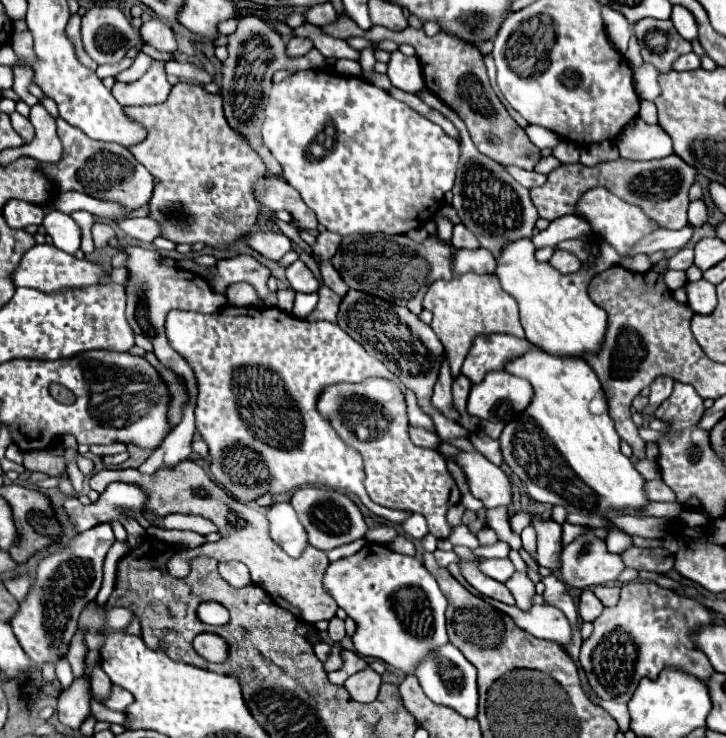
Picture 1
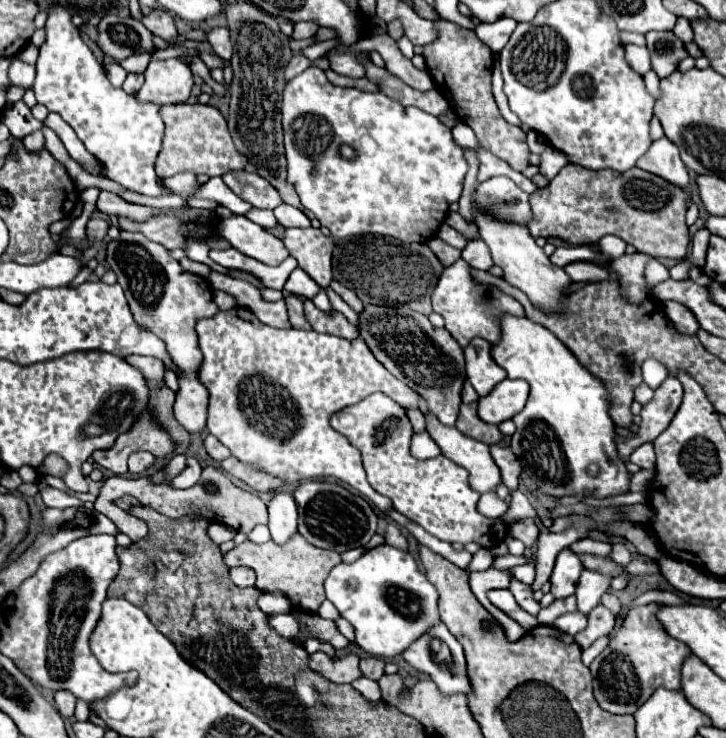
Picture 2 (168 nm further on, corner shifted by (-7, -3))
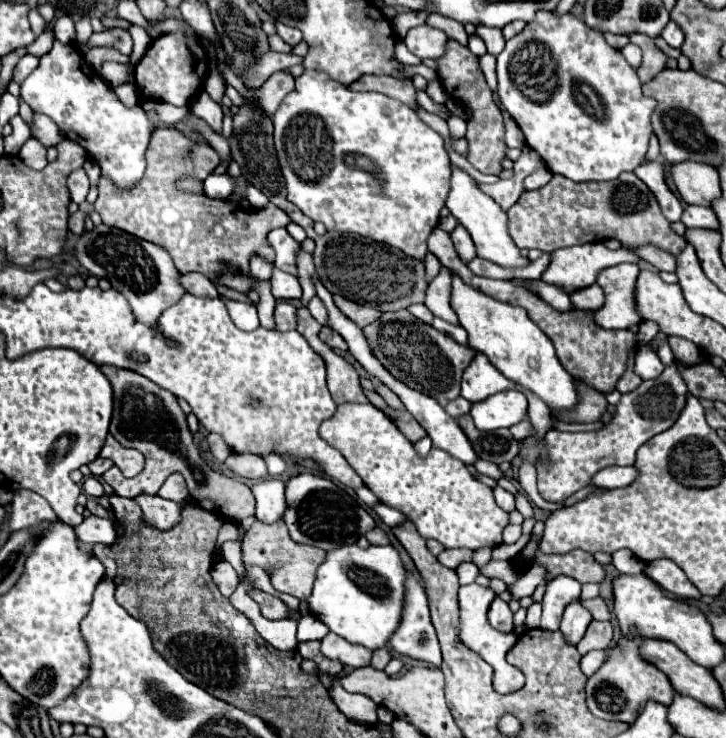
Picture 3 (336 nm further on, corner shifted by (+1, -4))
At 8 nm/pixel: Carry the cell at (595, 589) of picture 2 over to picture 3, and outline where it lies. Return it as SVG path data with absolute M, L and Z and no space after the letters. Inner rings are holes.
M572 602L566 610L564 610L564 616L562 616L562 624L560 624L560 632L566 640L566 644L572 644L576 646L584 634L586 634L586 628L588 624L592 622L590 618L590 612L586 608L582 608L580 602Z

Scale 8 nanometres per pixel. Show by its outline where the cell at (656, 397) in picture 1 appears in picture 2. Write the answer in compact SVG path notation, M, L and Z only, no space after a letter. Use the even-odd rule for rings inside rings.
M668 377L656 391L654 399L642 407L642 423L638 429L638 435L634 439L620 437L618 439L618 453L624 461L628 461L628 455L642 443L654 441L670 423L674 413L678 411L682 401L682 385L676 377Z

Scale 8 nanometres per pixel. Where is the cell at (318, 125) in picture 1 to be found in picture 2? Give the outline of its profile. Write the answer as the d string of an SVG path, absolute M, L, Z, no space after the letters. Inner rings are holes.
M314 65L286 83L284 95L282 95L282 129L284 129L284 155L286 155L286 163L288 163L288 181L294 185L302 205L308 211L312 211L316 215L316 219L324 227L328 227L332 237L336 237L336 239L364 235L364 233L380 233L380 235L396 237L402 243L426 241L428 237L436 235L438 227L444 223L444 219L448 215L450 203L458 201L458 197L462 193L464 175L468 171L468 165L462 157L462 149L456 145L456 141L452 137L452 131L438 117L434 117L434 115L430 115L430 113L426 113L418 107L404 107L404 105L400 105L398 101L386 97L380 91L368 93L368 91L360 91L360 89L354 89L354 87L336 87L326 79L324 71L314 67ZM340 145L348 145L354 151L354 157L352 159L342 157L340 155Z

